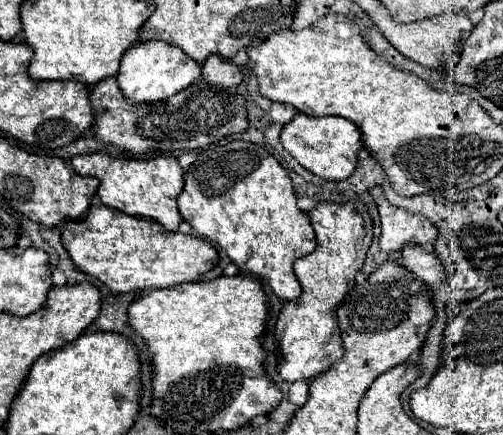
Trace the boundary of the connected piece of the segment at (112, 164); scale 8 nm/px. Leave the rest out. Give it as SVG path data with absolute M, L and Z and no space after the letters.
M98 151L90 155L76 155L70 163L78 175L92 175L100 179L98 197L108 207L114 207L126 215L158 221L166 229L178 231L182 217L176 207L176 197L184 187L184 171L174 155L154 159L118 159Z

